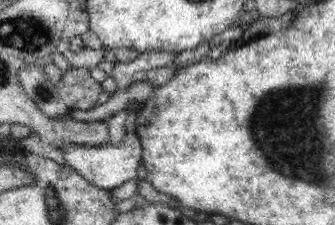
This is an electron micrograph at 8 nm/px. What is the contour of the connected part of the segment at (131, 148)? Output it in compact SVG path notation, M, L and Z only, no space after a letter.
M134 132L124 137L118 147L105 143L97 147L92 145L63 145L64 163L80 173L91 185L101 189L113 190L126 181L137 177L137 167L142 160L142 145L139 136Z

